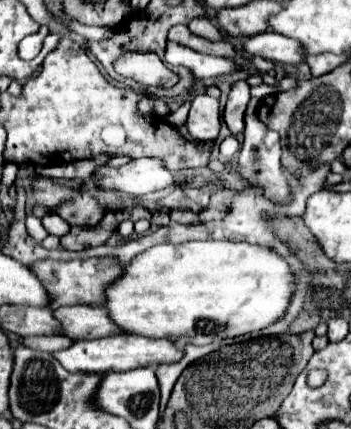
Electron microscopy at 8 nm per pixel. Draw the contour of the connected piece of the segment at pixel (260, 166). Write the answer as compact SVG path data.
M252 97L248 103L248 109L246 109L246 117L244 117L246 129L244 129L244 143L242 143L240 157L238 157L238 167L240 167L240 175L244 181L266 189L266 195L280 205L288 199L288 179L280 165L280 137L278 137L278 133L272 133L258 119L258 107L260 107L260 99Z

